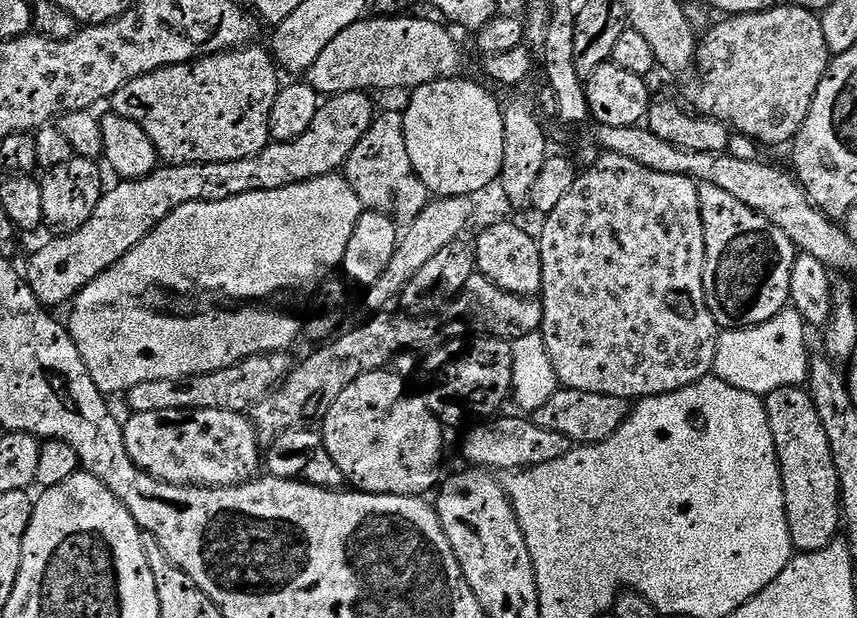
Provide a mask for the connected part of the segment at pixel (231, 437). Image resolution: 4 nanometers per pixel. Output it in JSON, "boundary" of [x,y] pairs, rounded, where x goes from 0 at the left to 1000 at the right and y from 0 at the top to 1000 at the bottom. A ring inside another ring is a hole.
{"boundary":[[[184,663],[181,670],[161,670],[156,667],[148,676],[151,680],[148,681],[146,678],[142,691],[145,696],[145,720],[152,735],[152,741],[166,762],[174,764],[180,773],[193,777],[196,783],[217,783],[236,790],[263,790],[270,783],[285,783],[289,777],[295,775],[295,772],[305,762],[303,723],[306,723],[306,714],[303,707],[300,706],[299,693],[288,672],[279,667],[265,667],[264,663]]]}

